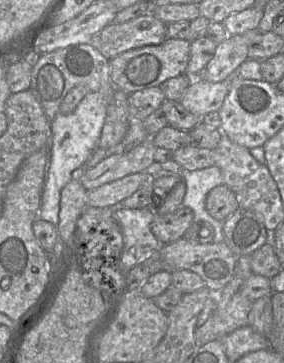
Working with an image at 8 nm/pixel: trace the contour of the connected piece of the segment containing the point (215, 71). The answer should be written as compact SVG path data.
M259 29L228 37L216 46L213 58L202 73L208 82L231 80L238 68L248 59L248 49L254 39L262 33Z

